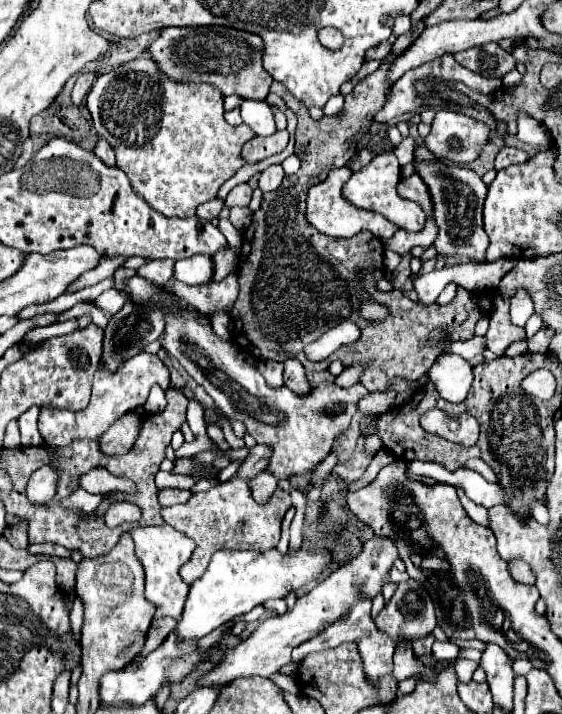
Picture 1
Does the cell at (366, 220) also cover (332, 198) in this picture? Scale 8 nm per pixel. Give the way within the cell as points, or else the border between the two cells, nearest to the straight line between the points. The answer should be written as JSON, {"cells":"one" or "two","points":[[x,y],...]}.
{"cells":"one","points":[[346,217]]}

